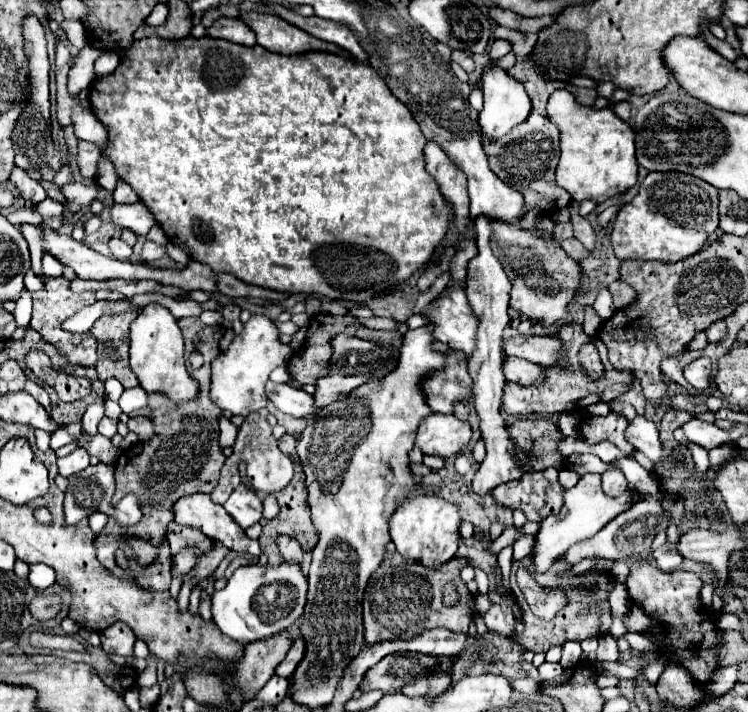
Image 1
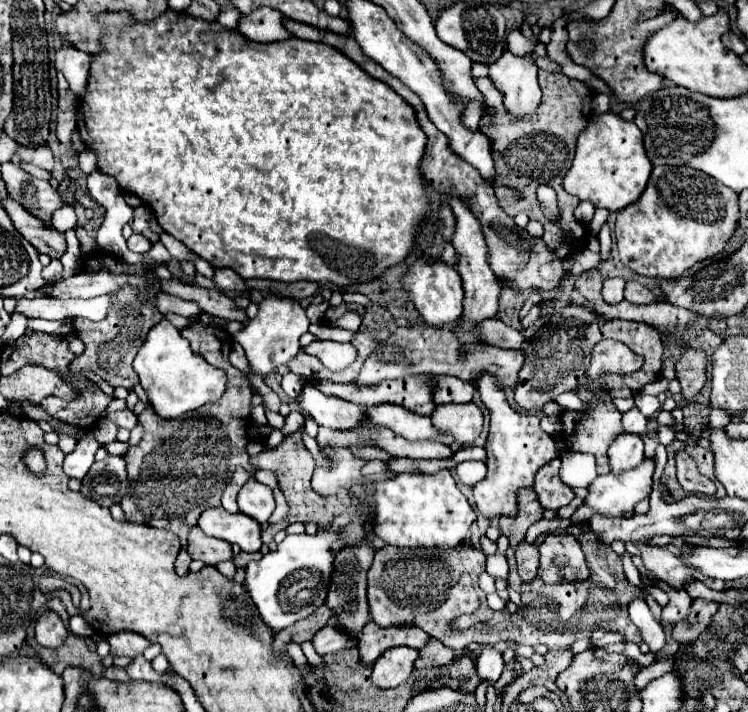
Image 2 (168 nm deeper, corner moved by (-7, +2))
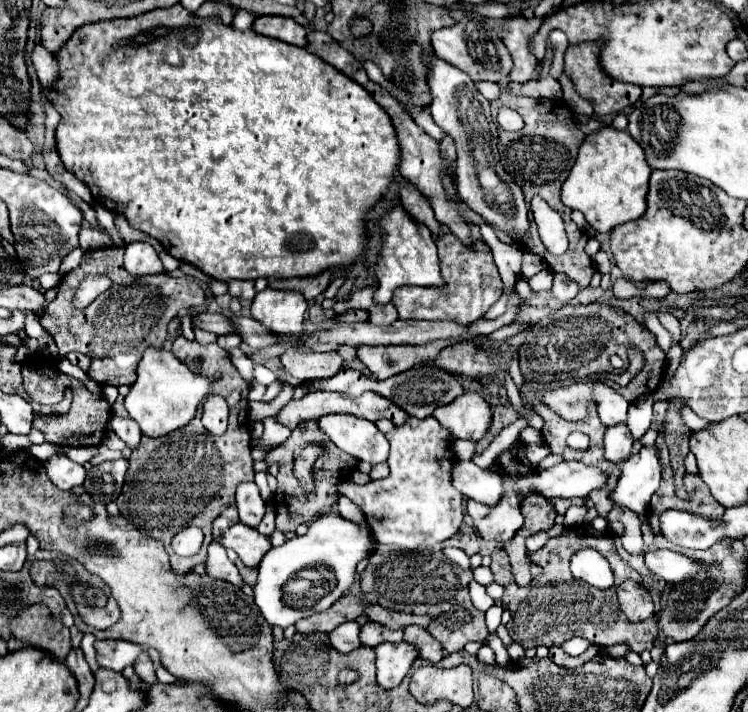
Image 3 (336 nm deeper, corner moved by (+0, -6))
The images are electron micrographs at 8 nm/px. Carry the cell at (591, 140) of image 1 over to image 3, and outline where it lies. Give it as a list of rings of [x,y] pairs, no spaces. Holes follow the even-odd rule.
[[[610,126],[602,128],[586,136],[584,144],[580,146],[576,164],[562,186],[562,202],[586,216],[592,230],[588,232],[590,236],[606,234],[614,226],[638,220],[646,212],[650,172],[652,170],[644,160],[644,150],[632,140],[632,136],[628,136],[628,132],[620,132]]]

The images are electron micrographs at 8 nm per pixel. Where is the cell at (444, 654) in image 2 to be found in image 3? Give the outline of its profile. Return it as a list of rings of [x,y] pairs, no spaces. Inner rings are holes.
[[[410,624],[408,628],[404,628],[404,640],[412,642],[418,648],[420,658],[424,658],[424,660],[428,660],[432,664],[440,662],[442,656],[444,656],[440,642],[434,636],[430,636],[424,628],[416,626],[416,624]]]

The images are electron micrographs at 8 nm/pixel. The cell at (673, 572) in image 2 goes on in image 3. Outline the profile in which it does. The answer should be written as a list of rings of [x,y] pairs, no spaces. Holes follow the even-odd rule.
[[[620,508],[622,510],[622,518],[620,522],[624,524],[624,532],[620,536],[622,546],[628,552],[642,552],[642,532],[640,532],[640,518],[636,516],[636,512],[628,510],[628,508]]]

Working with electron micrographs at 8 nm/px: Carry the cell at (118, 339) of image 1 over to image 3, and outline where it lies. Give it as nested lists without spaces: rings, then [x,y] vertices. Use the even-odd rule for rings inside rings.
[[[124,244],[110,246],[102,250],[86,250],[82,256],[82,262],[78,268],[68,272],[58,288],[56,300],[46,308],[44,316],[40,316],[40,324],[50,332],[58,332],[58,344],[68,342],[66,328],[72,328],[74,334],[80,338],[72,342],[72,346],[62,346],[68,350],[84,352],[92,358],[90,376],[98,384],[112,384],[112,386],[130,386],[136,380],[136,364],[140,362],[140,356],[144,350],[154,344],[156,348],[164,346],[166,340],[166,326],[168,322],[182,310],[204,302],[204,290],[196,280],[190,278],[174,278],[170,274],[156,274],[156,276],[134,276],[124,270],[122,266],[124,258]],[[88,274],[104,274],[108,276],[114,286],[100,294],[86,312],[74,312],[72,310],[72,296],[76,288],[80,286],[82,278]],[[58,320],[58,322],[56,322]],[[126,322],[142,322],[144,326],[124,326]],[[62,332],[62,334],[60,334]],[[124,366],[124,368],[120,368]]]

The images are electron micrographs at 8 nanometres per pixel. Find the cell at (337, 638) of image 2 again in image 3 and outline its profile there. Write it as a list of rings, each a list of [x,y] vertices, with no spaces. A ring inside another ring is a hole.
[[[346,622],[342,626],[338,626],[336,630],[332,630],[330,634],[330,642],[338,652],[352,652],[354,648],[362,646],[360,644],[360,626],[358,622]]]

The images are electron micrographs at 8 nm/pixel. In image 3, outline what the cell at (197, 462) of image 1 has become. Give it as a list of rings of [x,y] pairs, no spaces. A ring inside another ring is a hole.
[[[178,336],[174,340],[172,352],[178,360],[182,360],[188,368],[192,368],[194,358],[202,358],[200,370],[196,374],[202,376],[214,376],[216,372],[222,372],[222,380],[216,380],[212,384],[212,392],[220,394],[230,408],[230,420],[228,430],[222,436],[208,436],[206,428],[202,426],[200,418],[202,412],[196,412],[196,418],[180,430],[174,430],[160,438],[148,438],[142,436],[138,448],[130,456],[130,468],[126,474],[126,482],[122,488],[122,494],[118,496],[116,504],[120,508],[120,514],[130,520],[132,526],[136,526],[142,534],[160,540],[168,554],[172,570],[178,574],[190,572],[196,564],[202,564],[206,560],[206,546],[212,542],[212,520],[220,516],[220,512],[226,506],[234,504],[234,492],[232,484],[236,480],[250,482],[254,480],[254,468],[250,458],[250,422],[248,422],[248,392],[250,384],[240,376],[236,366],[230,362],[228,352],[220,350],[218,344],[200,346],[198,342],[188,342],[184,336]],[[188,526],[202,528],[206,540],[200,550],[200,554],[182,558],[176,556],[170,548],[170,540],[174,534]]]

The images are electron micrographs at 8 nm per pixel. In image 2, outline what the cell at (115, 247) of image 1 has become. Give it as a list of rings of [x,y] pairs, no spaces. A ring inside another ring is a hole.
[[[133,234],[129,240],[127,240],[127,246],[129,246],[129,250],[131,252],[147,252],[149,248],[151,248],[151,242],[145,238],[145,236],[141,236],[141,234]]]

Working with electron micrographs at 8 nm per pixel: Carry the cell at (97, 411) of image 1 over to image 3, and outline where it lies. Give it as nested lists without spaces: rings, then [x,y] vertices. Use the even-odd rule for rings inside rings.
[[[26,310],[25,332],[31,338],[37,338],[42,335],[44,328],[39,323],[39,319],[35,317],[34,312]]]

